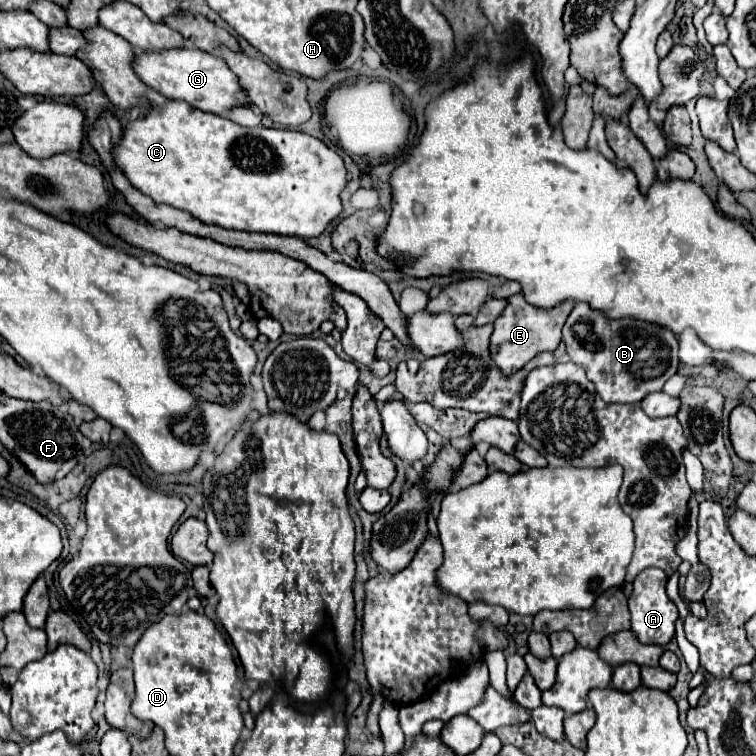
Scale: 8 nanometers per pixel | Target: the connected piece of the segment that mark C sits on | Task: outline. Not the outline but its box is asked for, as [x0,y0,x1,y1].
[116,101,348,239]

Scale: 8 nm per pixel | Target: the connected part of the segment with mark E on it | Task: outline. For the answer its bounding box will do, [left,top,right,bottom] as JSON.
[490,293,574,375]

